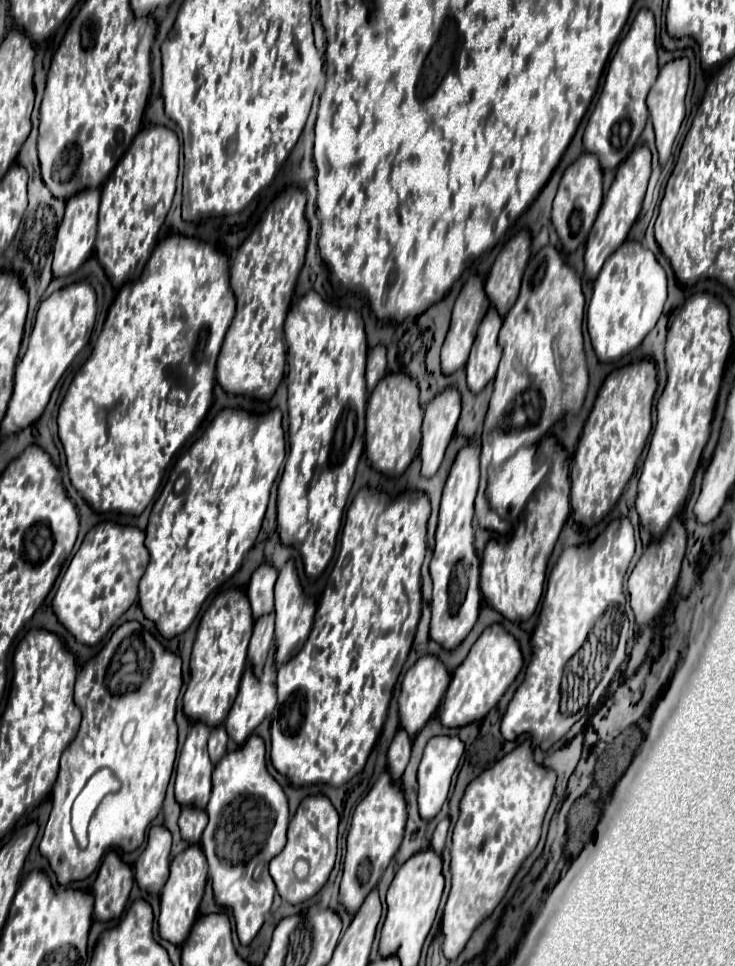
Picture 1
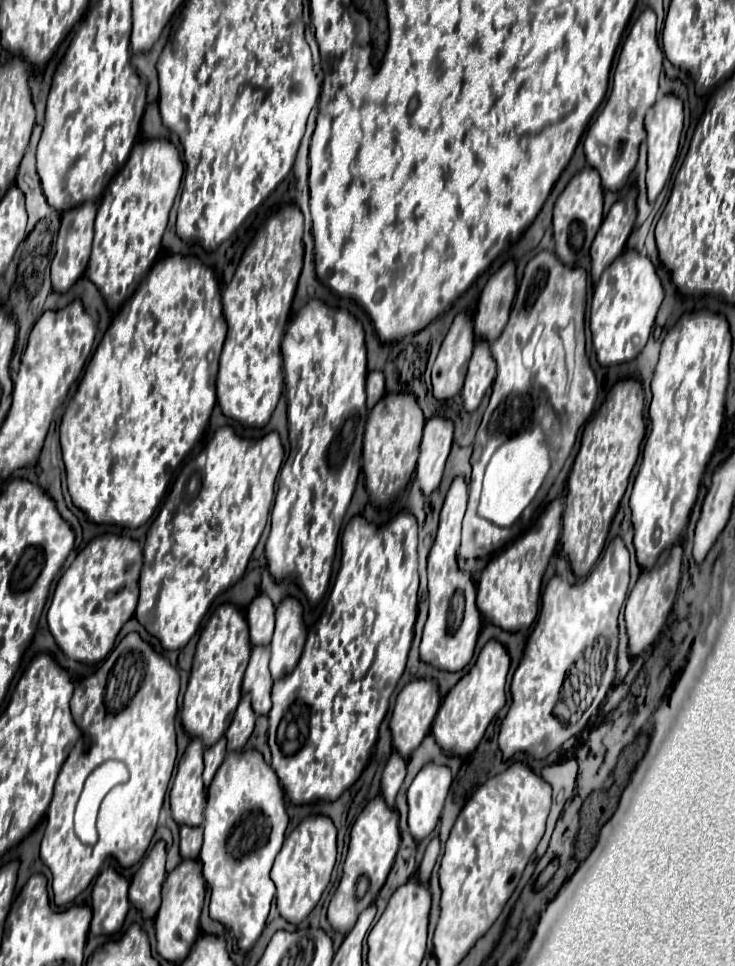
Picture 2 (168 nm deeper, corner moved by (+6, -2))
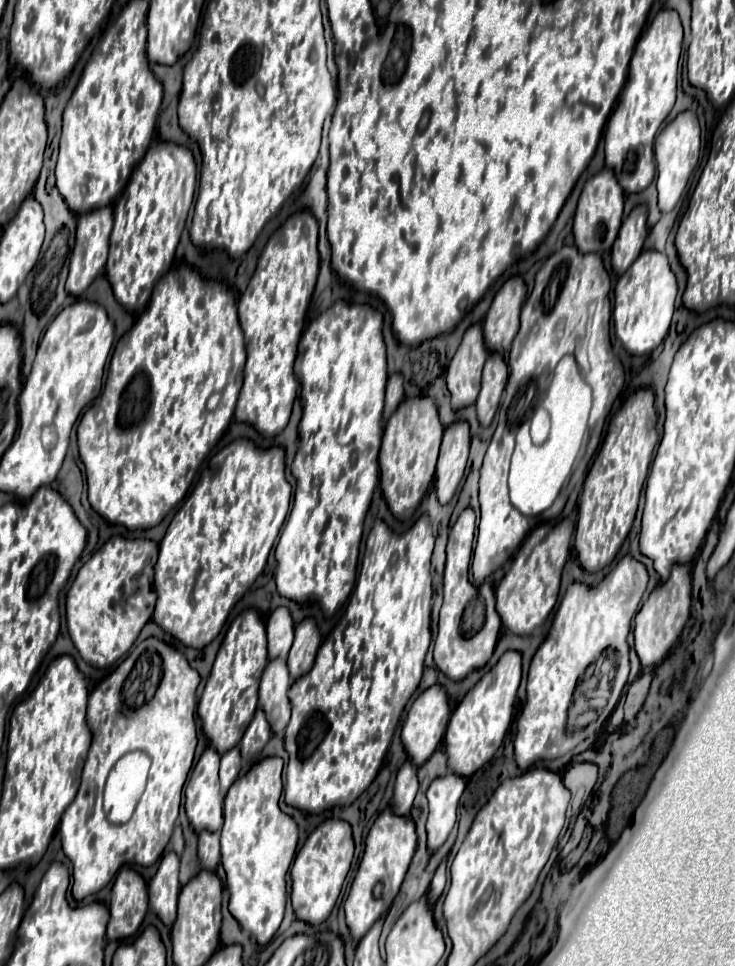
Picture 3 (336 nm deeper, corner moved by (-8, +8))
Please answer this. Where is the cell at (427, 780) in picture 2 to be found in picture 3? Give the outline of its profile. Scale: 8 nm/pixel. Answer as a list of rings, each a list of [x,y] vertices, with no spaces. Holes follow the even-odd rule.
[[[448,773],[446,777],[438,777],[432,781],[426,793],[428,803],[430,803],[430,815],[426,823],[430,853],[438,851],[448,839],[456,823],[456,809],[464,793],[464,787],[466,787],[464,777],[458,777],[454,773]]]

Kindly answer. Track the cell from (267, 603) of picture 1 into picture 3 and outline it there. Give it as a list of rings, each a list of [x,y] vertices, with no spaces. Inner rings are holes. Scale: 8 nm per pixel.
[[[278,607],[266,621],[268,635],[268,657],[270,661],[276,657],[288,657],[288,651],[294,641],[294,623],[290,611],[286,607]]]

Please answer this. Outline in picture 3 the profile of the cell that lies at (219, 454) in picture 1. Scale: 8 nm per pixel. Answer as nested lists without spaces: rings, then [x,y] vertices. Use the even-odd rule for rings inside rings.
[[[236,439],[216,453],[192,489],[190,503],[182,503],[160,543],[160,557],[154,567],[158,603],[152,621],[186,647],[202,649],[212,643],[232,607],[264,571],[270,549],[288,515],[290,495],[292,487],[284,477],[284,449],[258,449],[248,439]],[[192,599],[202,625],[200,635],[184,633],[192,615]]]

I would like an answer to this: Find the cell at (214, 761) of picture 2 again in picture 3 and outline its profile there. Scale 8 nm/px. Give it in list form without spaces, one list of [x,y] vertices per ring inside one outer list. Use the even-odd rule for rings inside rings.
[[[230,749],[228,753],[222,755],[220,763],[220,783],[222,783],[222,795],[228,793],[230,785],[238,779],[240,773],[240,749]]]

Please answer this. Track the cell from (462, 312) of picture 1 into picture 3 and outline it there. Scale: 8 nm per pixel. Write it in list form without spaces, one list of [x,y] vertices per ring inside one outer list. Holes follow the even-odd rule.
[[[472,325],[454,359],[448,365],[448,391],[452,393],[452,409],[464,409],[472,403],[476,403],[476,397],[480,393],[480,379],[482,379],[482,367],[488,359],[488,349],[484,345],[482,329],[480,325]]]

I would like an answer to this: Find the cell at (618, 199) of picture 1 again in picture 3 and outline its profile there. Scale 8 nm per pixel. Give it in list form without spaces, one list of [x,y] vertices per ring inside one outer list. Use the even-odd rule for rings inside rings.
[[[636,207],[622,223],[620,235],[612,247],[612,269],[616,275],[622,275],[632,261],[642,253],[644,239],[648,235],[646,225],[646,207]]]

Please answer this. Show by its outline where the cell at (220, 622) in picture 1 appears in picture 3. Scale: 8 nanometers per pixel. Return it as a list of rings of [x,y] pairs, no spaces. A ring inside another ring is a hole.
[[[248,609],[232,621],[198,703],[202,729],[220,755],[236,747],[244,735],[244,729],[248,729],[258,707],[258,685],[266,663],[266,627],[260,615],[254,609]]]

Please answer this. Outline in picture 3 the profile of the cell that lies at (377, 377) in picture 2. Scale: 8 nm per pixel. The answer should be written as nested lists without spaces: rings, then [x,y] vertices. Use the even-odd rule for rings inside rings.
[[[390,375],[388,387],[386,387],[386,407],[384,407],[384,421],[398,409],[400,401],[404,399],[404,387],[402,387],[402,375]]]

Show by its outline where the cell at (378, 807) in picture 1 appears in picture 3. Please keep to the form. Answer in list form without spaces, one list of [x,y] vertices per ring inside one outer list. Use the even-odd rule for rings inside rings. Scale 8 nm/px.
[[[386,809],[378,815],[378,819],[374,821],[368,837],[366,837],[366,851],[364,857],[360,861],[360,869],[356,873],[356,879],[352,883],[350,895],[344,901],[344,911],[346,911],[346,923],[348,929],[354,937],[354,941],[358,943],[360,937],[364,937],[364,933],[368,933],[368,929],[382,917],[388,913],[394,897],[400,891],[400,885],[404,881],[404,875],[408,871],[408,865],[412,861],[412,855],[416,851],[416,831],[414,831],[414,821],[410,817],[396,817],[392,813],[392,809]],[[376,883],[384,885],[382,897],[374,899],[372,897],[372,889]]]

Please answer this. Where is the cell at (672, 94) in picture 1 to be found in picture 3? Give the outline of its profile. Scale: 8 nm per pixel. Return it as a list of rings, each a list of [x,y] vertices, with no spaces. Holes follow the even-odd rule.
[[[692,111],[680,113],[658,137],[656,137],[656,167],[658,167],[658,207],[662,213],[668,213],[680,201],[692,171],[700,159],[700,125]]]

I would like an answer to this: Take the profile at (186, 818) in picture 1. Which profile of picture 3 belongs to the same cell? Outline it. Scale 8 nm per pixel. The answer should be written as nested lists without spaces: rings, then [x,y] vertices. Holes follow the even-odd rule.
[[[202,831],[198,837],[198,859],[202,869],[216,871],[220,863],[220,835]]]

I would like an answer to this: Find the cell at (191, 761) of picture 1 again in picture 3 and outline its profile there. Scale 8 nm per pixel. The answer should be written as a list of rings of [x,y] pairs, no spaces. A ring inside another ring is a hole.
[[[208,747],[202,753],[200,761],[196,763],[196,767],[186,783],[186,815],[196,833],[200,833],[204,829],[208,829],[208,831],[222,829],[222,801],[220,801],[218,767],[220,767],[220,753],[216,753],[216,749],[212,749],[212,747]]]

